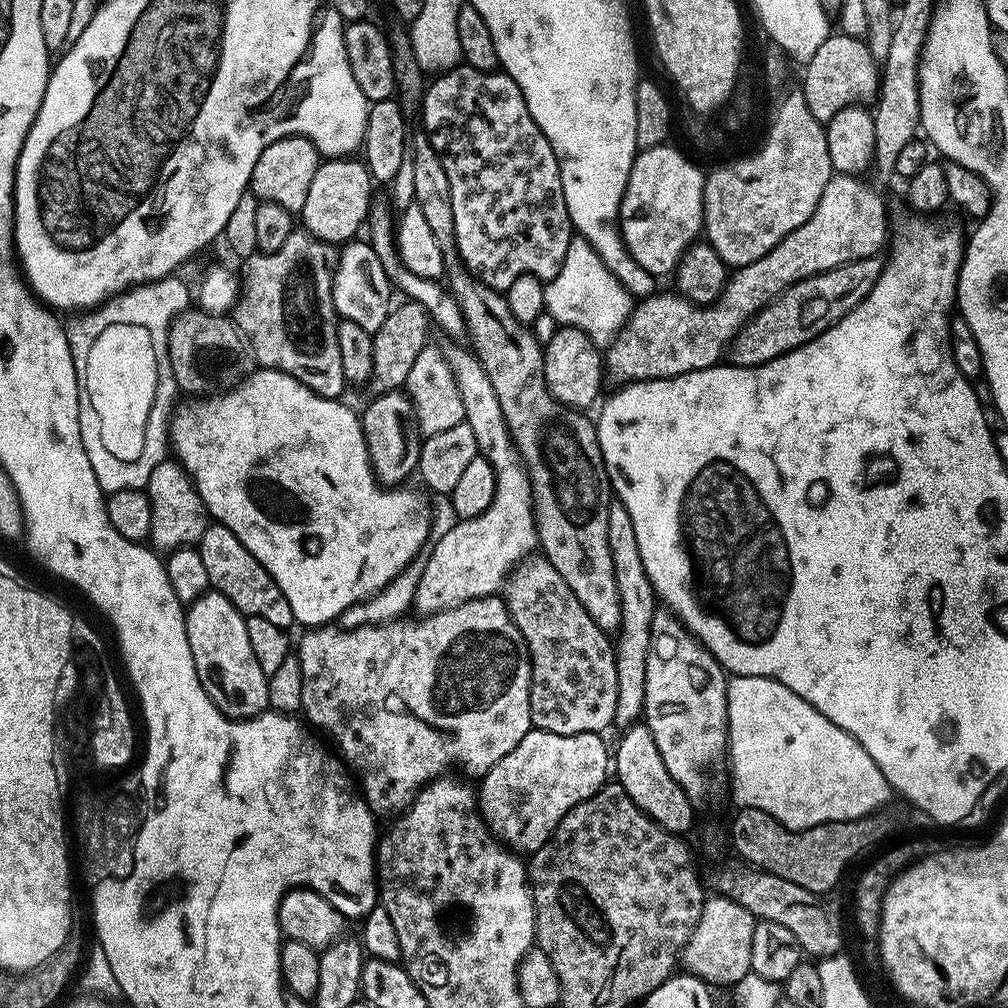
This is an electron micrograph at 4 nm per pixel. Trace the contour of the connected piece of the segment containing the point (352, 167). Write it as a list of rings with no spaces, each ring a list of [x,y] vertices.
[[[328,158],[318,166],[306,193],[306,206],[298,213],[303,231],[333,246],[343,246],[361,235],[372,211],[374,181],[360,158]]]

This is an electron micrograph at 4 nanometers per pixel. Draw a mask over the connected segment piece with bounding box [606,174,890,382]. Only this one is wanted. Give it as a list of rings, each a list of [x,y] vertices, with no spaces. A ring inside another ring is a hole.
[[[834,174],[830,178],[830,182],[826,182],[826,190],[822,190],[822,198],[818,198],[818,206],[814,210],[814,214],[810,214],[810,218],[806,218],[806,222],[802,222],[802,226],[798,226],[798,230],[790,230],[790,234],[786,234],[786,238],[782,238],[782,242],[778,242],[778,246],[774,246],[774,250],[770,250],[770,254],[762,254],[762,258],[758,258],[758,262],[750,262],[746,266],[735,269],[728,277],[728,285],[722,290],[722,294],[713,304],[707,306],[703,304],[696,304],[692,300],[687,300],[685,296],[679,294],[671,294],[672,296],[656,296],[657,294],[649,294],[639,301],[633,307],[632,313],[628,315],[628,320],[624,327],[616,333],[616,339],[606,348],[606,372],[609,377],[612,376],[619,382],[631,382],[634,380],[665,380],[671,376],[681,376],[687,372],[694,370],[702,370],[703,368],[712,368],[715,364],[721,363],[722,357],[727,353],[728,345],[732,343],[732,339],[740,333],[744,325],[756,315],[761,312],[771,300],[782,295],[791,284],[797,284],[800,280],[805,280],[811,276],[817,276],[820,272],[825,272],[831,268],[841,268],[843,264],[849,264],[855,260],[862,258],[870,258],[871,256],[880,256],[882,250],[880,247],[885,247],[886,241],[890,236],[890,224],[888,228],[888,208],[884,205],[884,200],[867,184],[866,181],[860,180],[859,175],[856,174]]]

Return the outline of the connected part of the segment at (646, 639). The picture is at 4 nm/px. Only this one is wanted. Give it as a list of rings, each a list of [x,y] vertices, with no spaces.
[[[619,502],[612,503],[606,514],[606,538],[610,542],[610,554],[614,562],[614,578],[618,582],[618,598],[622,606],[622,622],[618,629],[619,640],[615,641],[616,669],[618,670],[618,706],[616,707],[615,727],[627,730],[644,715],[644,691],[646,690],[646,654],[650,646],[650,622],[658,607],[658,597],[650,578],[646,574],[646,566],[642,564],[642,554],[638,554],[638,537],[634,534],[634,522],[630,518],[630,510]]]

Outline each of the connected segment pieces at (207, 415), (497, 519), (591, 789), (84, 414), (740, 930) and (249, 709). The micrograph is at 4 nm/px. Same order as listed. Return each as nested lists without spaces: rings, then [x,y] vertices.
[[[260,368],[219,394],[188,403],[192,404],[178,409],[176,417],[172,420],[172,448],[176,451],[173,452],[175,459],[180,461],[180,465],[195,484],[209,517],[217,524],[225,524],[236,535],[238,542],[242,542],[242,546],[246,546],[246,550],[250,550],[250,554],[254,554],[254,558],[262,562],[270,578],[278,582],[278,590],[286,594],[286,602],[290,602],[292,619],[297,625],[304,624],[305,629],[310,629],[339,621],[347,608],[354,604],[362,604],[384,591],[393,578],[399,576],[415,561],[412,559],[420,551],[421,553],[425,551],[432,530],[433,505],[430,500],[428,504],[429,497],[423,491],[415,492],[414,489],[408,488],[409,486],[385,486],[376,479],[376,474],[372,470],[372,455],[368,453],[368,439],[364,437],[364,425],[357,409],[355,412],[354,409],[347,408],[346,405],[340,404],[344,402],[339,399],[322,398],[314,394],[314,390],[298,382],[298,378],[273,368]]]
[[[445,347],[443,353],[458,382],[464,407],[464,423],[474,430],[477,453],[490,462],[496,475],[494,502],[490,502],[490,506],[486,506],[478,518],[457,520],[454,527],[446,530],[446,534],[435,537],[431,545],[432,553],[430,548],[428,562],[422,566],[420,582],[416,587],[414,608],[420,611],[417,613],[421,617],[433,616],[435,612],[471,600],[497,595],[507,584],[513,570],[523,560],[529,559],[538,548],[532,483],[524,459],[520,457],[520,451],[506,426],[502,402],[498,402],[498,394],[494,394],[494,386],[486,370],[480,365],[478,357],[465,348]]]
[[[533,730],[497,762],[478,784],[478,807],[488,827],[509,849],[520,854],[537,852],[548,839],[552,831],[559,826],[562,818],[574,806],[586,802],[599,788],[604,787],[610,776],[610,748],[604,745],[605,737],[598,732],[574,734],[550,734]]]
[[[173,274],[165,276],[162,280],[154,280],[150,284],[139,285],[131,291],[125,290],[112,297],[103,306],[97,307],[95,310],[85,311],[77,318],[73,324],[67,325],[68,341],[70,342],[70,350],[74,358],[74,370],[78,378],[78,398],[80,399],[80,433],[82,434],[82,442],[86,454],[90,458],[90,466],[94,466],[94,478],[98,478],[100,488],[105,494],[111,494],[118,490],[130,490],[131,488],[147,489],[148,479],[154,470],[154,466],[158,466],[160,460],[165,459],[166,452],[160,448],[144,448],[144,435],[148,432],[148,415],[152,412],[152,407],[156,404],[156,344],[152,341],[152,336],[146,329],[140,328],[132,336],[132,316],[148,316],[152,315],[156,320],[164,320],[168,322],[173,319],[174,314],[179,314],[189,307],[188,304],[188,288],[179,280],[179,275]]]
[[[709,895],[705,899],[700,922],[682,953],[683,967],[688,967],[685,969],[691,975],[699,976],[709,986],[735,986],[743,976],[752,972],[751,944],[756,923],[756,917],[746,910],[746,906],[738,906],[738,902],[729,896]]]
[[[215,590],[203,592],[195,602],[187,605],[184,625],[186,638],[190,642],[190,654],[194,654],[194,670],[198,670],[198,682],[202,682],[210,702],[214,702],[214,706],[218,706],[218,710],[232,720],[249,720],[251,716],[259,716],[265,711],[269,707],[268,676],[262,666],[258,666],[258,658],[254,658],[250,637],[246,635],[246,617],[232,605],[230,598]]]

